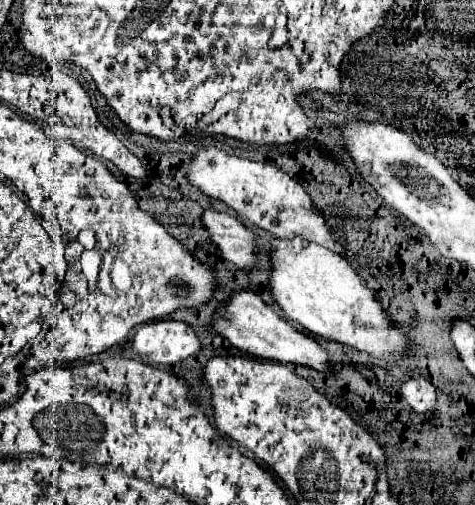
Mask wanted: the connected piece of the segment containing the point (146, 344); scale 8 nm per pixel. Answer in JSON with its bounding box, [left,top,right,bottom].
[133,320,201,364]

